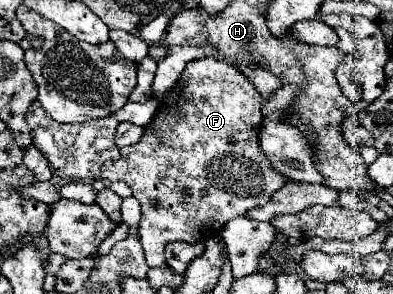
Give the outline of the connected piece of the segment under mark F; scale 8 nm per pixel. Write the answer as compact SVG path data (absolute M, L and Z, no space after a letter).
M204 57L186 63L182 77L160 101L160 109L154 119L144 127L144 135L136 145L122 147L118 161L106 161L102 165L102 179L124 181L132 187L134 197L140 201L142 219L138 225L138 237L150 267L164 267L164 247L170 241L206 241L222 231L222 227L234 217L246 217L250 209L268 203L270 195L278 191L286 179L278 175L258 151L258 131L262 123L262 97L248 77L226 63L224 59Z

